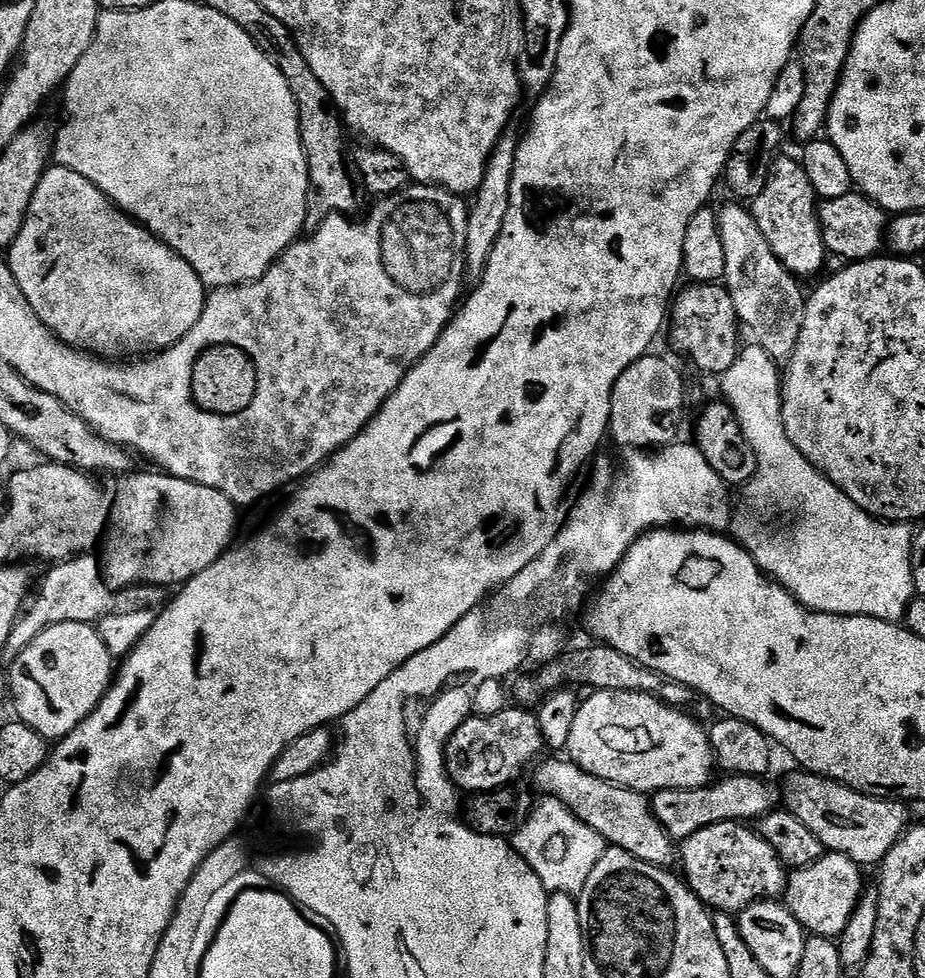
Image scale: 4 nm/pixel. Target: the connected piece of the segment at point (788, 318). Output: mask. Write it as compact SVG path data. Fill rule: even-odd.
M734 203L719 209L717 215L717 228L725 254L722 280L734 302L741 325L756 335L753 336L755 343L766 350L772 360L786 362L792 356L802 328L806 292L800 289L801 281L787 272L774 250L770 250L770 242L766 242L762 230L758 230L758 222L751 211L743 203Z

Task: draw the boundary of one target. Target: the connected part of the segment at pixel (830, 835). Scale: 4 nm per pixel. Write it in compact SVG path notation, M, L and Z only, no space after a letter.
M795 770L784 780L783 807L818 838L828 852L849 856L854 863L879 865L908 831L909 805L899 798L859 792L837 780Z

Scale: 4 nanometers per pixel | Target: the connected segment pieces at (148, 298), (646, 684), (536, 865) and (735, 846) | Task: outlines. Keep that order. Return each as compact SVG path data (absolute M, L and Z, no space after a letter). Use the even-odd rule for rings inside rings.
M52 166L45 172L38 184L38 190L34 190L34 198L28 207L22 230L7 252L8 269L14 274L22 294L26 294L26 302L34 306L34 314L38 314L41 322L71 348L83 350L97 358L140 358L145 354L159 354L165 348L171 348L178 343L190 330L190 326L194 326L194 322L202 318L206 285L200 281L196 271L174 249L152 235L143 224L133 220L127 212L120 211L102 190L98 190L98 186L94 186L94 182L82 178L82 174L74 174L74 170L69 168Z
M597 643L597 648L592 648L589 652L580 652L574 657L570 654L564 654L557 659L551 660L543 666L537 667L533 676L520 676L516 680L516 692L514 688L514 700L520 706L536 706L549 694L557 689L563 689L576 676L580 684L589 684L592 690L622 690L623 692L639 692L647 690L649 693L658 693L659 699L673 706L688 706L698 700L698 693L692 688L686 688L682 684L665 683L664 689L659 692L661 677L655 672L642 670L640 665L634 663L626 654L618 654L608 644ZM533 704L533 705L532 705Z
M544 796L531 805L526 822L510 837L512 849L531 866L534 874L553 892L579 894L590 878L590 870L604 856L606 841L590 826L586 826L568 807L553 796Z
M727 820L706 826L678 848L678 864L684 867L683 879L692 893L709 909L739 914L758 900L780 898L785 895L789 873L780 855L747 823Z

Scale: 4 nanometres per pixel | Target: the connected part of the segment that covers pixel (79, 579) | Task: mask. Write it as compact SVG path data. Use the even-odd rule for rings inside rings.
M90 554L73 557L53 565L53 568L42 582L42 602L29 603L23 616L16 621L11 630L10 640L5 648L5 655L14 658L25 649L25 646L37 637L43 627L49 624L61 624L76 621L79 624L96 624L103 617L113 613L115 593L109 589L102 577L99 561Z

